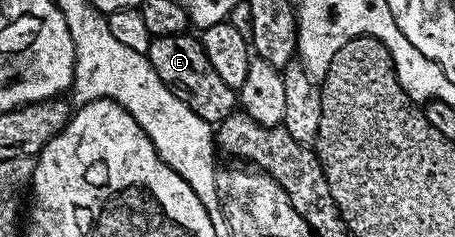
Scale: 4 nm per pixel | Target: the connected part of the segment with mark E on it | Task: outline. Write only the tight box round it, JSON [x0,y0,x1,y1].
[146,33,236,125]

